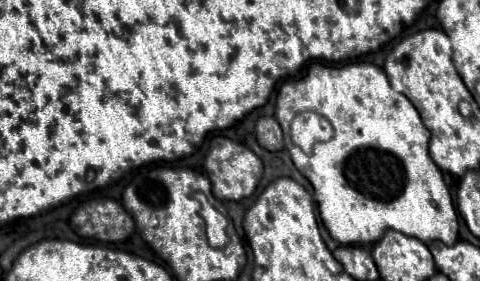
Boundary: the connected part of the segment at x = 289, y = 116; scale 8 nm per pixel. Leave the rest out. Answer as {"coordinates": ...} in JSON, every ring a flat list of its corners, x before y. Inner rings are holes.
{"coordinates":[[365,62,345,66,313,64,305,78,285,82,279,88,275,118,285,132,285,148,289,150,295,168,313,186,319,216,335,242,375,244,389,228,405,236,413,236,425,244,433,240,441,240,443,244,457,242,457,212,443,182,441,170,429,156,429,130,423,126,415,106,403,94,391,88,381,68],[307,110,323,114,335,128,335,136,327,142,317,142,311,156,303,156,301,148,291,144,289,138,291,120]]}

